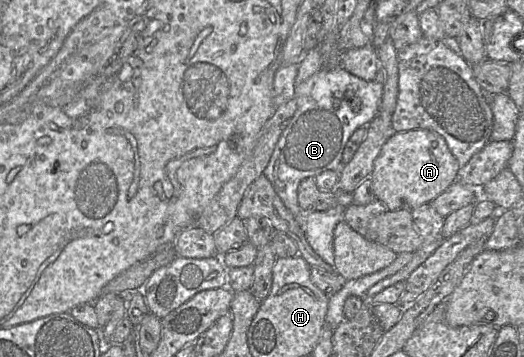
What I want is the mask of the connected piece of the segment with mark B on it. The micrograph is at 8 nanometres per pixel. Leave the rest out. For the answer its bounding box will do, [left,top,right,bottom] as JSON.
[263,45,383,232]

